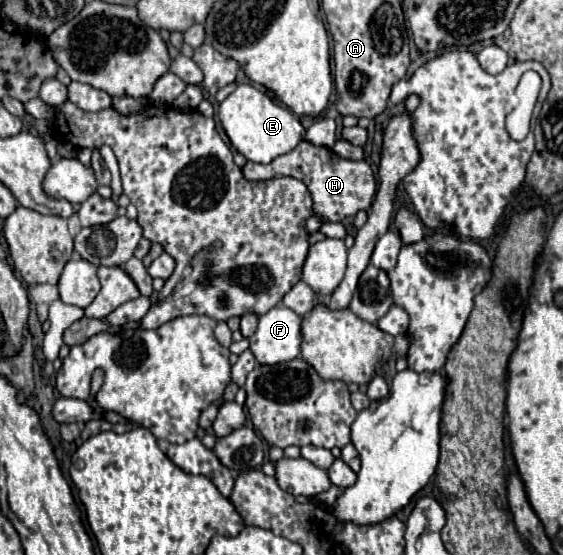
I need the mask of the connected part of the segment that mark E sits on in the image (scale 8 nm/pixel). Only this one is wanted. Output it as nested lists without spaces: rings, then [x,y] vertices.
[[[252,84],[236,86],[236,90],[224,102],[220,102],[218,118],[232,146],[246,156],[246,160],[256,164],[270,164],[274,158],[292,152],[304,138],[304,126],[300,124],[298,116],[276,104],[266,92],[254,88]]]

